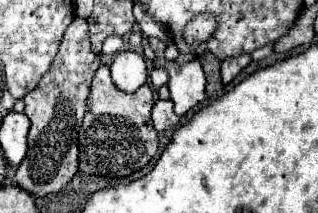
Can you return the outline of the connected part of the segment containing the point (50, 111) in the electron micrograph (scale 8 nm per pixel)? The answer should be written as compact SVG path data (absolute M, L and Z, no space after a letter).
M74 17L64 33L60 51L56 53L50 69L44 73L36 89L26 97L26 117L30 119L28 131L28 153L16 169L16 181L22 189L36 197L46 197L64 189L64 185L78 171L78 131L86 109L86 97L94 71L100 67L100 57L90 51L88 23L86 19Z

